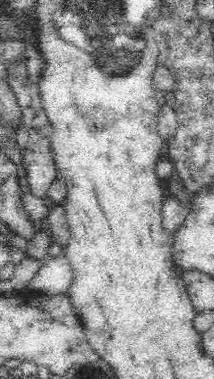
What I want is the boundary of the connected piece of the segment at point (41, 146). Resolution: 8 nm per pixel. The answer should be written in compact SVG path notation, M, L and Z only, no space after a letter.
M33 129L37 135L29 135L29 131L17 131L17 147L21 147L20 167L23 167L30 192L38 198L46 198L56 178L56 165L50 153L49 141L46 137L50 129Z

